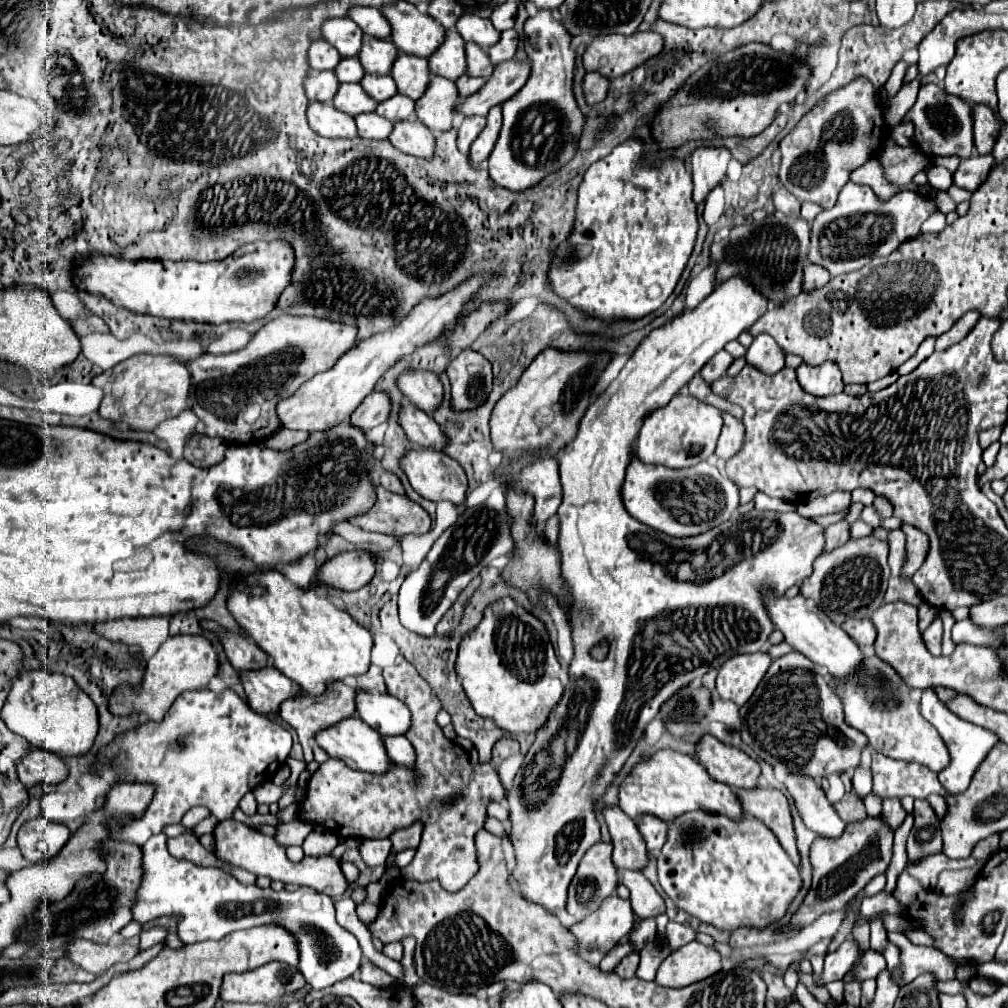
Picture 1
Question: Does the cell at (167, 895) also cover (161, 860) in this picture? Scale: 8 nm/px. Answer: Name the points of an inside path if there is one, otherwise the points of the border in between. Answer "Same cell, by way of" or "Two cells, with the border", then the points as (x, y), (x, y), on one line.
Same cell, by way of (163, 878)

